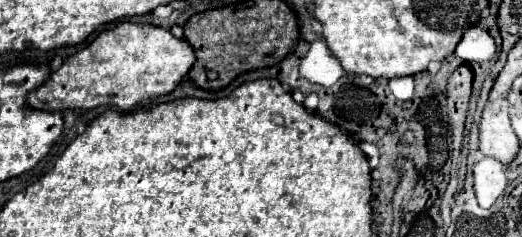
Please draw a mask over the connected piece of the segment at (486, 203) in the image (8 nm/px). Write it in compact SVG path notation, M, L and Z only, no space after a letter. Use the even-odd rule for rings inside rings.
M480 158L472 166L474 194L480 208L490 208L506 190L506 166L494 158ZM478 164L484 164L478 168Z

